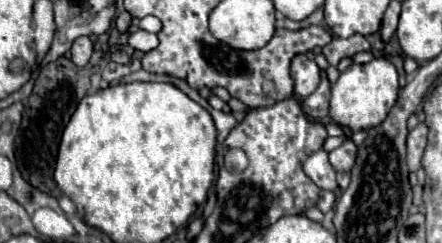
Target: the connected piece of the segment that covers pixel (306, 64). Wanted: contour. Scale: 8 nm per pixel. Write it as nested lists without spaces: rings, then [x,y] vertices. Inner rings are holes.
[[[300,54],[292,60],[292,78],[296,94],[312,94],[320,84],[320,68],[314,60]]]

